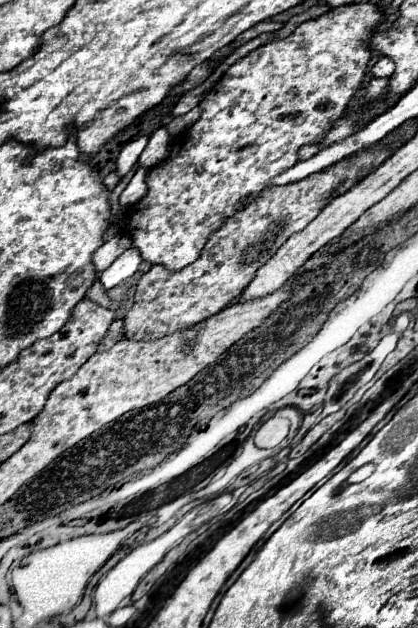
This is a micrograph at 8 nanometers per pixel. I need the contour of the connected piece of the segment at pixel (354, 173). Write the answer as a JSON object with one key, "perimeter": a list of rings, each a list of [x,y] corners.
{"perimeter":[[[376,147],[370,153],[360,153],[346,161],[336,163],[324,171],[312,173],[310,177],[284,185],[264,189],[260,195],[244,201],[244,207],[230,215],[208,239],[202,255],[180,271],[170,271],[162,265],[152,265],[140,275],[134,293],[134,305],[124,317],[124,337],[152,337],[166,335],[184,327],[190,327],[230,303],[234,303],[246,287],[246,281],[254,277],[254,271],[274,255],[274,251],[294,233],[302,231],[324,207],[324,199],[332,193],[342,195],[358,183],[360,171],[372,165],[380,165],[388,153]]]}

